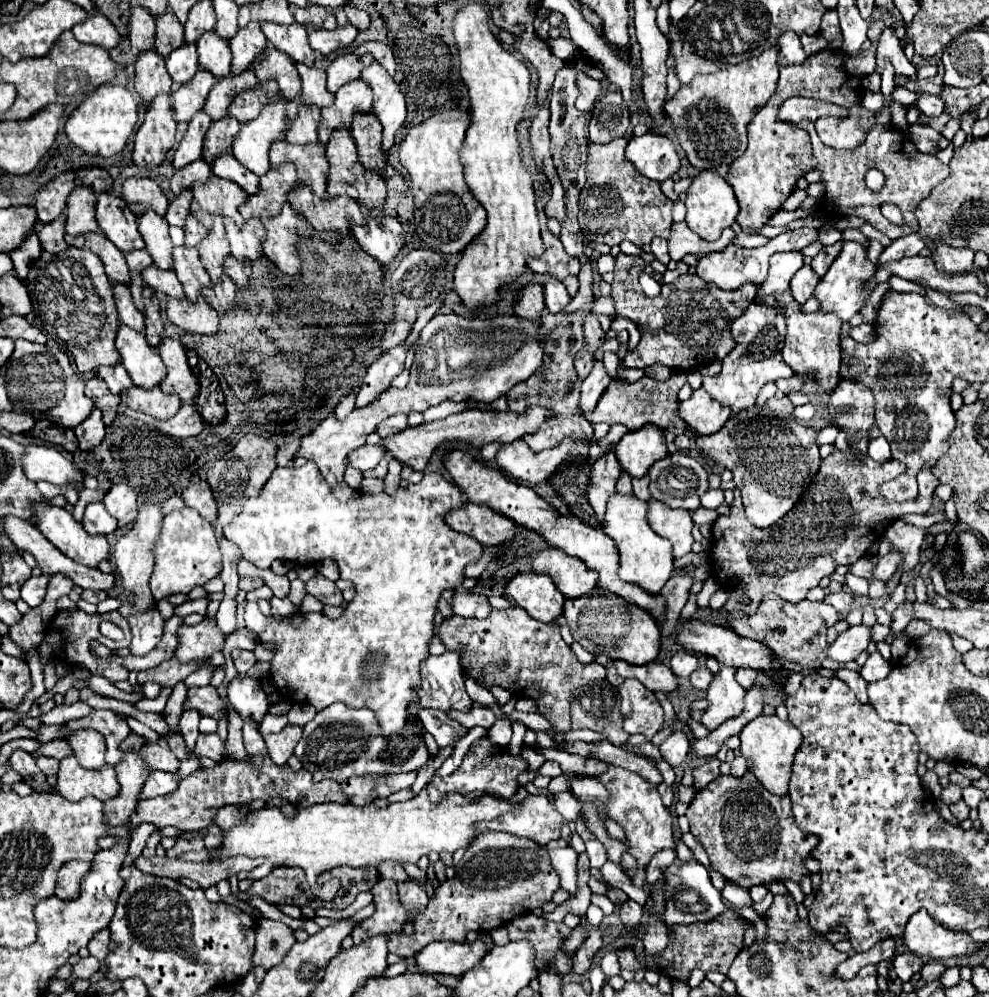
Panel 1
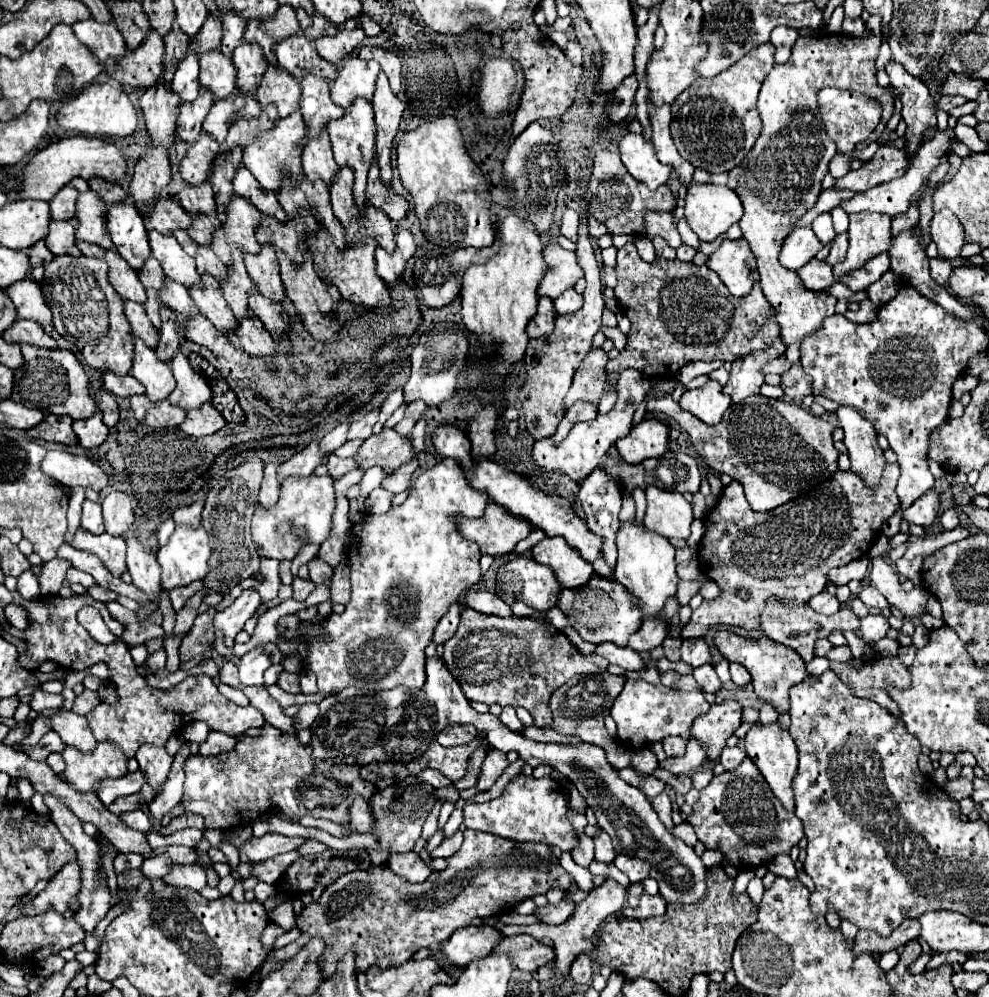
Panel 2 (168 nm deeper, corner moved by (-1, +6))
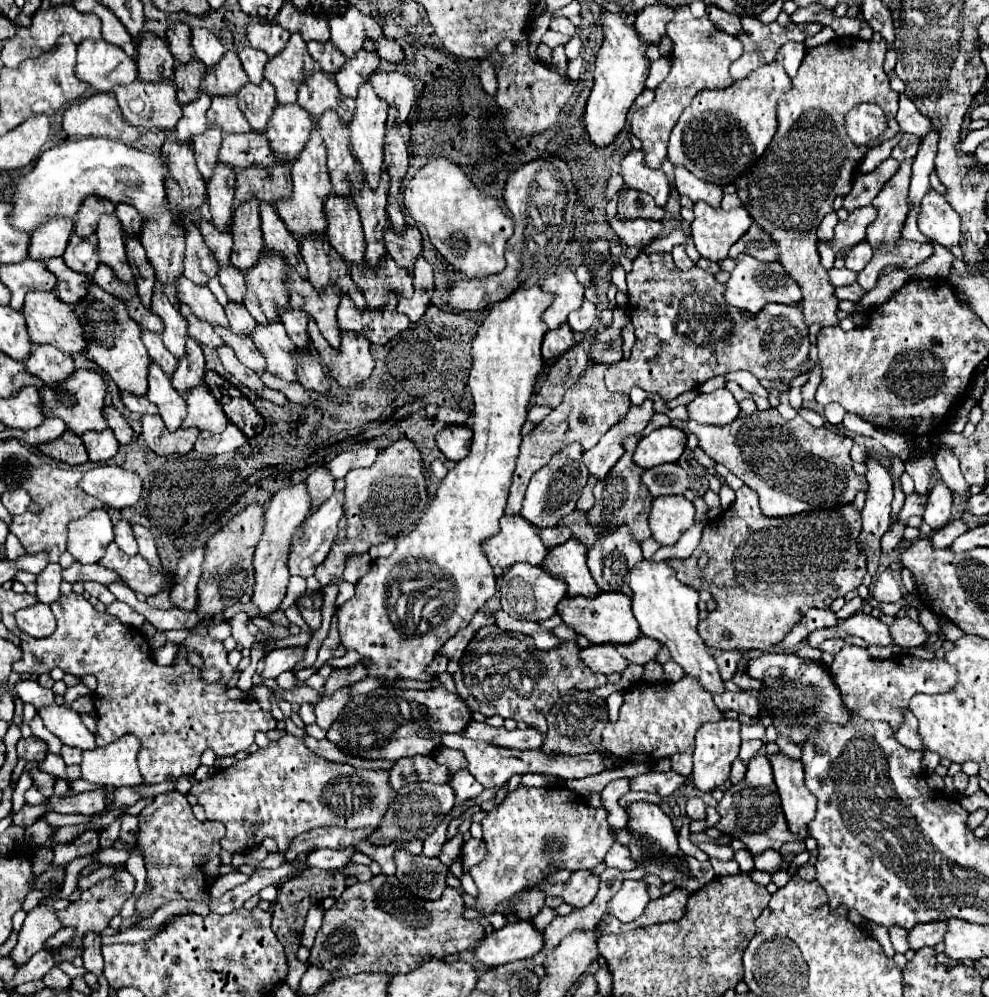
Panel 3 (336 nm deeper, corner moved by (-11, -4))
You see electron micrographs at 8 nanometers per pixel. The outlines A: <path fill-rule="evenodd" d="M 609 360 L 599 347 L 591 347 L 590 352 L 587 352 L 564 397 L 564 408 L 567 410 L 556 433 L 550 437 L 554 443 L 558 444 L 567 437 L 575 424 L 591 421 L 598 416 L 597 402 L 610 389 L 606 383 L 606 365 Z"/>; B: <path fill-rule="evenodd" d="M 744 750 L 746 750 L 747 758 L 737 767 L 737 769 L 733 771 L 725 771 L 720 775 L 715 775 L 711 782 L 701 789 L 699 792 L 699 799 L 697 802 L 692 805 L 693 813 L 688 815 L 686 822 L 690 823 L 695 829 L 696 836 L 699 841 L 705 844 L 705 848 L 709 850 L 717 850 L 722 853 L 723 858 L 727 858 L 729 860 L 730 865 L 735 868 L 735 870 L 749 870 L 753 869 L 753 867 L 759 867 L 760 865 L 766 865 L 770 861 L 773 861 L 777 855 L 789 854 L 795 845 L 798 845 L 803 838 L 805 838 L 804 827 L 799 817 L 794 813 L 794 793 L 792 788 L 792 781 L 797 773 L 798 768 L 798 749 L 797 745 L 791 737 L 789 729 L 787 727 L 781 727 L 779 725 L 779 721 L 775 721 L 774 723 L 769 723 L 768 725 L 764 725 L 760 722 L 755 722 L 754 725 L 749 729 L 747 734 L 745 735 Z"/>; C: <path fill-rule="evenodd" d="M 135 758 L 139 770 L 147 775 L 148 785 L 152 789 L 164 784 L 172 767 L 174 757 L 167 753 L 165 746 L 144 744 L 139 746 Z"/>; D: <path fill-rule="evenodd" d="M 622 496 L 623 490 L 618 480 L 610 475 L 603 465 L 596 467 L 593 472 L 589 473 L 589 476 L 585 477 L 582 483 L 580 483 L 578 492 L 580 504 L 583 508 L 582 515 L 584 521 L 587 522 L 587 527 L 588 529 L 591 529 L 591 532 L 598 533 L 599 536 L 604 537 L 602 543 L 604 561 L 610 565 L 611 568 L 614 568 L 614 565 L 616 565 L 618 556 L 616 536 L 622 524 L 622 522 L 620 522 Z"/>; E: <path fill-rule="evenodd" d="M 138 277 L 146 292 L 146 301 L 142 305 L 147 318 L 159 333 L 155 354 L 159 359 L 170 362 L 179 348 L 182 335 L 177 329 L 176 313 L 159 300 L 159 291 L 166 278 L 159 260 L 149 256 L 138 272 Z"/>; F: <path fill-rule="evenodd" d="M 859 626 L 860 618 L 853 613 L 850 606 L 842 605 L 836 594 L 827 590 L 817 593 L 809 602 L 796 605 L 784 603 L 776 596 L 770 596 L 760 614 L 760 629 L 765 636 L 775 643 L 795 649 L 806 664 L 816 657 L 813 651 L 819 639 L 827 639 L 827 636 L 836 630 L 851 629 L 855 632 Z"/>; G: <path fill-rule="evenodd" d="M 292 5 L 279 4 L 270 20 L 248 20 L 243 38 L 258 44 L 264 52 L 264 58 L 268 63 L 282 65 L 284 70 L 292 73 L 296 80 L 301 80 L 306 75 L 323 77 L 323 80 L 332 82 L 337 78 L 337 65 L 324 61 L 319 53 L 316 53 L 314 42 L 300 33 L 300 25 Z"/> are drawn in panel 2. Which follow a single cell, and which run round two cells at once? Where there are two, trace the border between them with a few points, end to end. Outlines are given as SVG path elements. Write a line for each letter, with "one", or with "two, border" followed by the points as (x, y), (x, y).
A: two, border (596, 403), (590, 400), (579, 399), (567, 409)
B: two, border (747, 758), (760, 772), (774, 796), (785, 807), (793, 810)
C: one
D: one
E: two, border (163, 303), (158, 310), (161, 324), (157, 329)
F: two, border (808, 602), (816, 611), (824, 614), (832, 614), (843, 606)
G: two, border (299, 32), (280, 39), (272, 47), (276, 61)

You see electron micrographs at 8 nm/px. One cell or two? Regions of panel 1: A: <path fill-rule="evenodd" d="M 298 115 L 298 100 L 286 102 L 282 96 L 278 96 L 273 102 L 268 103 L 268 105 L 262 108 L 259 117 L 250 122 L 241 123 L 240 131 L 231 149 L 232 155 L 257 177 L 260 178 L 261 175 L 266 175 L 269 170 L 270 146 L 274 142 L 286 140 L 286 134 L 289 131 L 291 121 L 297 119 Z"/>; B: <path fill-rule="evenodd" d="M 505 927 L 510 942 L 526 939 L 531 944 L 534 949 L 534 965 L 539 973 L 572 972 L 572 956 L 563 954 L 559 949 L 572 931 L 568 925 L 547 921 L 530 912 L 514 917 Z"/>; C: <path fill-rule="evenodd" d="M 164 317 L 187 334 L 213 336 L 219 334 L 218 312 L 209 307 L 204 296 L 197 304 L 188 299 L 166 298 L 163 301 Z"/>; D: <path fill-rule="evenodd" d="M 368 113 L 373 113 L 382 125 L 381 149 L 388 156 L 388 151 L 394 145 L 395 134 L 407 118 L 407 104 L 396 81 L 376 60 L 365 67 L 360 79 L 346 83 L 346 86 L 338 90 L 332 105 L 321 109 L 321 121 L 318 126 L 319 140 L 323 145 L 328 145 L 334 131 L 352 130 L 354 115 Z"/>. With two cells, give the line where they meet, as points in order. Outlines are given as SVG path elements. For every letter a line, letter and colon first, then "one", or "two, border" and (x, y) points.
A: one
B: one
C: one
D: two, border (361, 77), (372, 95), (371, 110), (373, 112)

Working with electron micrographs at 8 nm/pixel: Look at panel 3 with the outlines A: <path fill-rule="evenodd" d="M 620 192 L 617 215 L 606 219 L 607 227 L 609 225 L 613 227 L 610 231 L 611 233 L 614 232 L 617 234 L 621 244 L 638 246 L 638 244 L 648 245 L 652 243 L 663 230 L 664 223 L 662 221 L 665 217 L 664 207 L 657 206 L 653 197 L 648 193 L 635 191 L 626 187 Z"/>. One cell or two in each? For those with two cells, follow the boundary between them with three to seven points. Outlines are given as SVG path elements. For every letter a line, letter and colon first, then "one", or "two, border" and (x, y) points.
A: two, border (616, 215), (621, 218), (641, 217), (661, 222)

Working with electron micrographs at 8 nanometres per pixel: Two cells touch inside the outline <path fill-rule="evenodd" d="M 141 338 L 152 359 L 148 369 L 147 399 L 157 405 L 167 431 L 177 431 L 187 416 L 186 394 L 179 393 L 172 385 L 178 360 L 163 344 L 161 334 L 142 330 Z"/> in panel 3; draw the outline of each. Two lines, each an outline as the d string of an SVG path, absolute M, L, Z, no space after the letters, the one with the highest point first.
M142 330L141 338L152 362L157 363L157 366L161 367L165 375L168 375L168 378L172 380L172 376L177 369L178 360L163 344L161 334Z
M154 362L148 369L146 396L151 403L157 405L158 414L163 418L167 431L177 431L181 428L181 424L187 416L186 394L176 391L172 380Z

